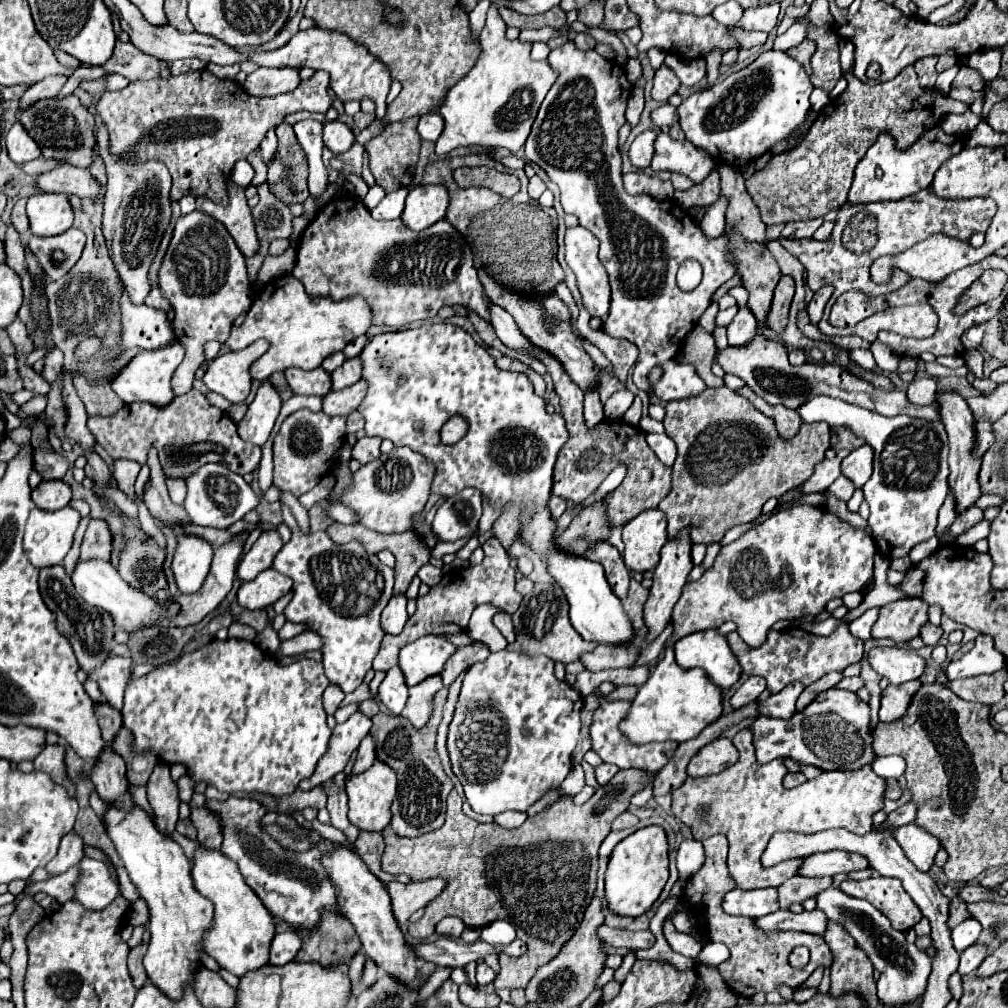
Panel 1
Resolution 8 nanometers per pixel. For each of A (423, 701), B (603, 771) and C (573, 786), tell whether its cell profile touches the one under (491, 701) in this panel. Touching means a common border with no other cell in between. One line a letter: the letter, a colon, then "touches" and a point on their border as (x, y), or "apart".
A: apart
B: apart
C: touches (565, 777)

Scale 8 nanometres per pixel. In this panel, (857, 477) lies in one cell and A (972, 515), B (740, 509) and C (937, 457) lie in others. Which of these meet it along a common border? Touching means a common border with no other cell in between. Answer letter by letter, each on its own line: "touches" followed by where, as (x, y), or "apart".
A: apart
B: apart
C: touches (871, 462)

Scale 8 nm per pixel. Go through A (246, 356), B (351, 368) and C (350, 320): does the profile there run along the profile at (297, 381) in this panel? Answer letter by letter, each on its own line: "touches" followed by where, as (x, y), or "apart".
A: apart
B: touches (331, 380)
C: touches (302, 369)

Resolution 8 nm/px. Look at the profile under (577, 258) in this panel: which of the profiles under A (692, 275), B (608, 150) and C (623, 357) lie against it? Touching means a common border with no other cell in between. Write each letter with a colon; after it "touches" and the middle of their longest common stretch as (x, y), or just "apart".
A: apart
B: touches (600, 262)
C: touches (586, 309)

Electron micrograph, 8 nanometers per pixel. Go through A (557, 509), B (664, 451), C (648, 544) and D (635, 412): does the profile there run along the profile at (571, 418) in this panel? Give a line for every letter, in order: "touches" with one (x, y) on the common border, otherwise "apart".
A: touches (559, 497)
B: touches (655, 453)
C: touches (638, 514)
D: touches (629, 425)

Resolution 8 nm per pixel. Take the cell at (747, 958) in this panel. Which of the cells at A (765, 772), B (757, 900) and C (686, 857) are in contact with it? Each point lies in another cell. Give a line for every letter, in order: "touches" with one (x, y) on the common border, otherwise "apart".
A: touches (727, 854)
B: touches (732, 914)
C: touches (703, 861)

